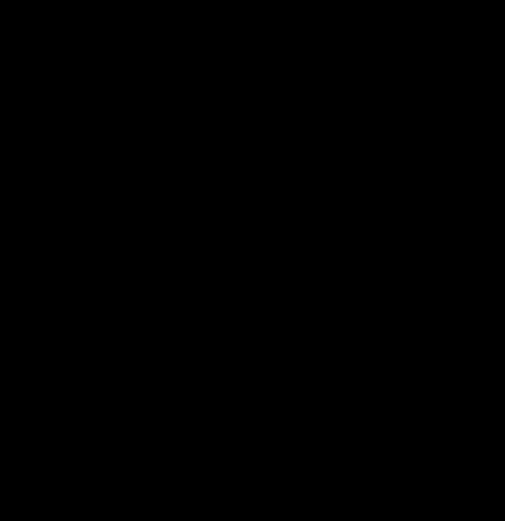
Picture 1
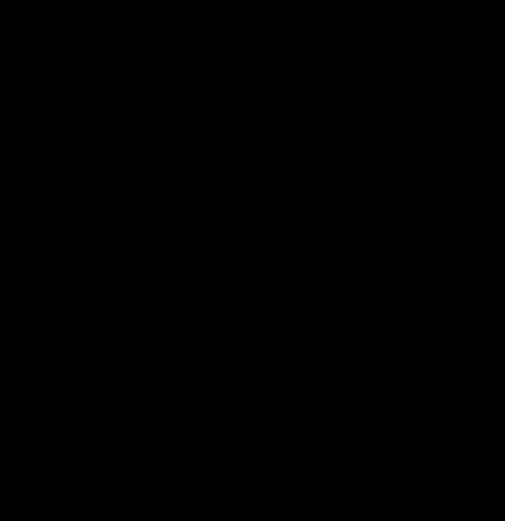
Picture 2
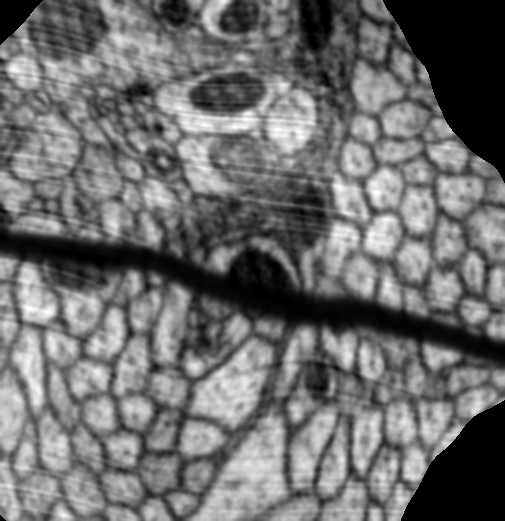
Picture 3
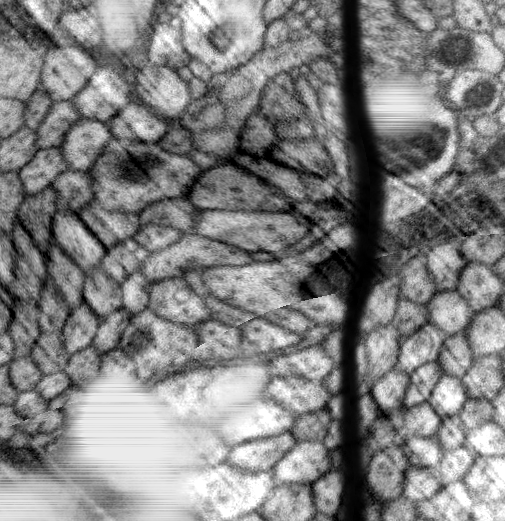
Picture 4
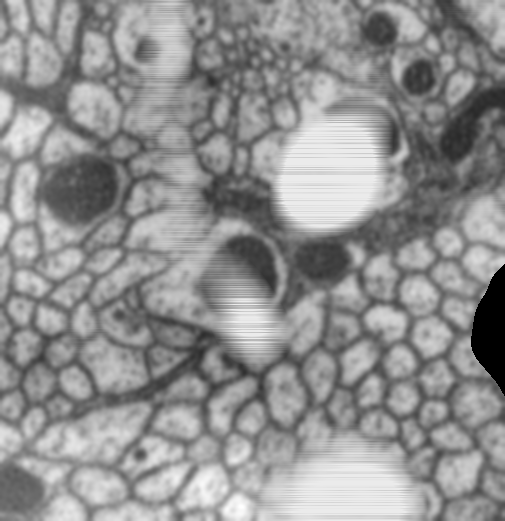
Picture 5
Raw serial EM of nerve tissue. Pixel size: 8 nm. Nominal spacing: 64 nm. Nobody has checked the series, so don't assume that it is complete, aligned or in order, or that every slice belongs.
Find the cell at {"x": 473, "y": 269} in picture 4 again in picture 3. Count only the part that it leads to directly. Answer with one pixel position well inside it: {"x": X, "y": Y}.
{"x": 385, "y": 187}

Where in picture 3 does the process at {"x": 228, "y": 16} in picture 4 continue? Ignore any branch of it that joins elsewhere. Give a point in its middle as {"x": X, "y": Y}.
{"x": 51, "y": 150}

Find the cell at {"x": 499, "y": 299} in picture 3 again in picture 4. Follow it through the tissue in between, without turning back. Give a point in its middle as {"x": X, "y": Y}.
{"x": 490, "y": 440}

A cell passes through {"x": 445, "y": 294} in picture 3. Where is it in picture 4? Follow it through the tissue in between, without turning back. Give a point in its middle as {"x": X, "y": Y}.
{"x": 449, "y": 397}

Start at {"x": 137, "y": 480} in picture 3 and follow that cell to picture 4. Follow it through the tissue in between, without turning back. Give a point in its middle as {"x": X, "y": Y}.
{"x": 49, "y": 352}

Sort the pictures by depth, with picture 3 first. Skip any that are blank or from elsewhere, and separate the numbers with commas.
3, 5, 4

